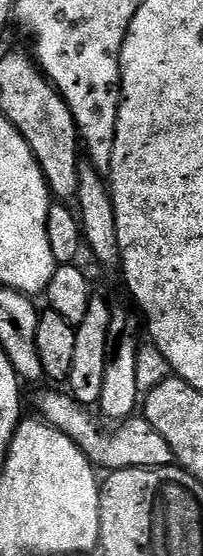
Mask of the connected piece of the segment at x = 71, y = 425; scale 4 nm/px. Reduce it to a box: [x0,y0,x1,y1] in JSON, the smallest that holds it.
[38,389,175,472]

